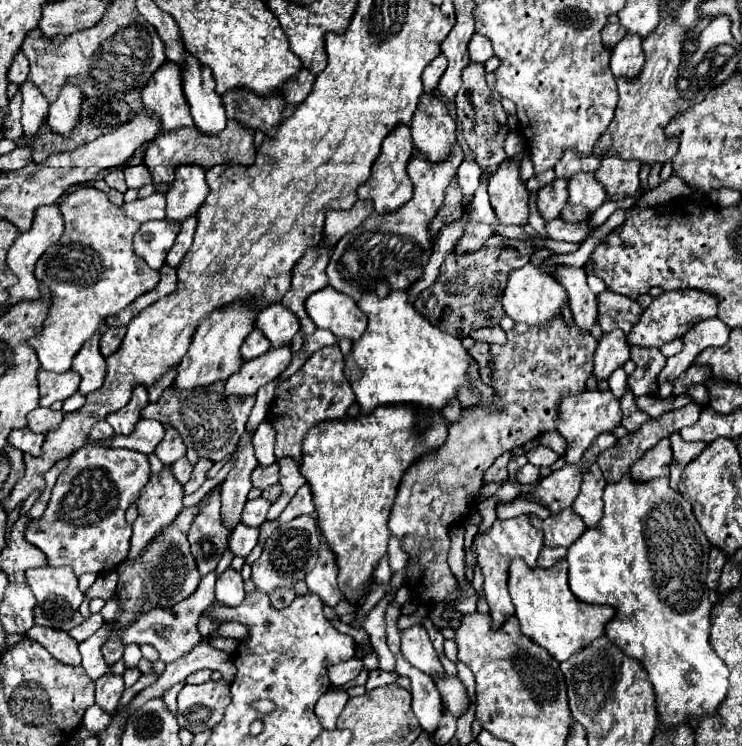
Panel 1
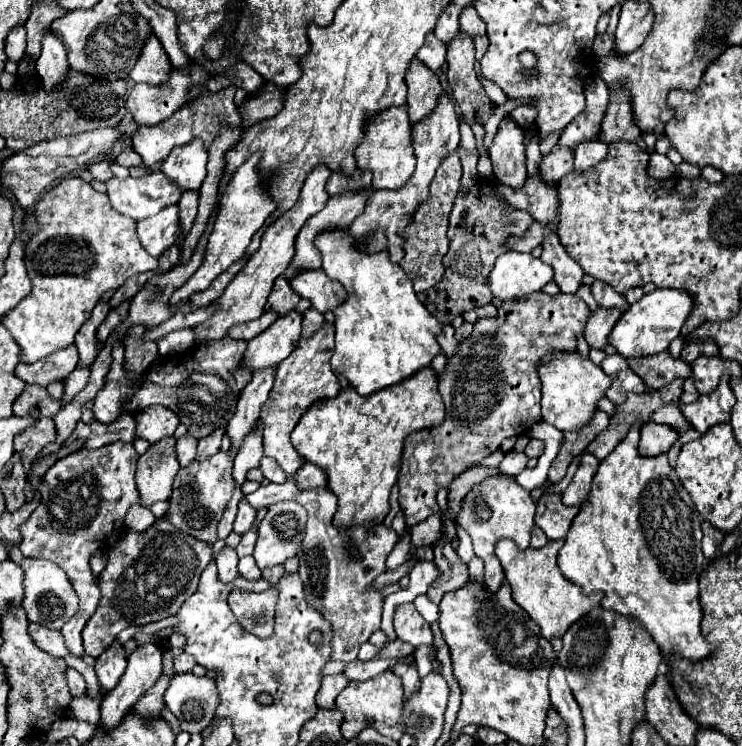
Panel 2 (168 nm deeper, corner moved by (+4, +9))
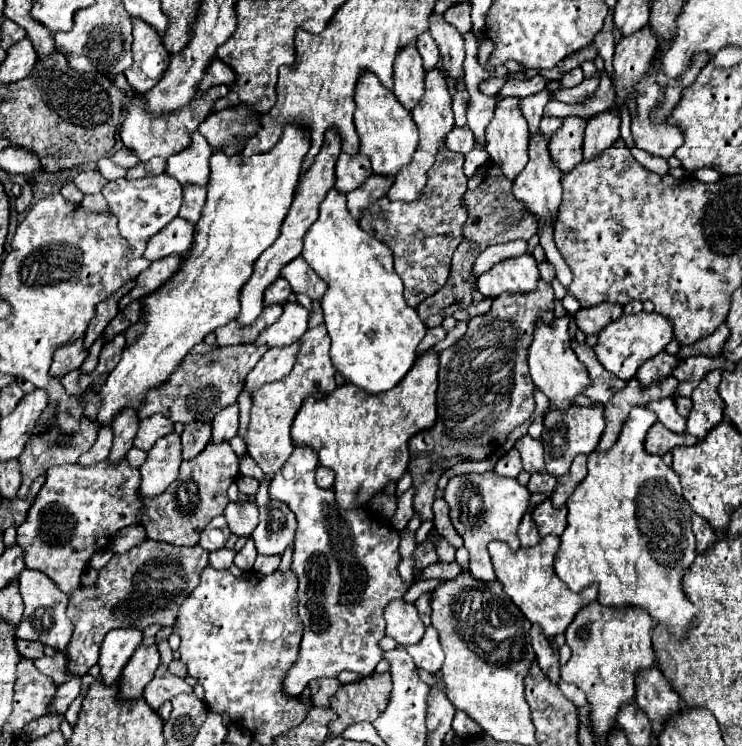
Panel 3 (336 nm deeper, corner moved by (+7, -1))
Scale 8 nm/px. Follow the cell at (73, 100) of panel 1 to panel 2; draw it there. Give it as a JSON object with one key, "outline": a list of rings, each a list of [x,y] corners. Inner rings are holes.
{"outline":[[[52,30],[44,32],[42,54],[34,66],[36,66],[36,72],[42,80],[42,84],[48,90],[52,90],[52,86],[56,86],[58,82],[64,80],[66,70],[68,70],[68,58],[66,58],[64,44],[52,34]]]}

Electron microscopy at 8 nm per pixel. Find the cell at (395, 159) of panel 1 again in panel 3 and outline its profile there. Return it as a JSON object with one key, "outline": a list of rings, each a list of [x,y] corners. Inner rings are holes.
{"outline":[[[365,72],[361,82],[355,88],[355,130],[359,134],[359,154],[367,156],[377,176],[395,178],[403,166],[407,166],[417,150],[417,126],[413,124],[411,114],[399,104],[395,94],[381,86],[381,82],[371,74]]]}

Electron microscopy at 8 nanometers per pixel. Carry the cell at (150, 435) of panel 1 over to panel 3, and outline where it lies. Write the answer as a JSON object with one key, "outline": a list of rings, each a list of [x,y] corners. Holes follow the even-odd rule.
{"outline":[[[101,426],[99,436],[97,436],[93,448],[79,458],[79,464],[81,466],[91,466],[91,464],[97,464],[97,462],[105,460],[109,456],[109,452],[111,452],[111,444],[113,444],[113,430],[111,430],[111,426]]]}

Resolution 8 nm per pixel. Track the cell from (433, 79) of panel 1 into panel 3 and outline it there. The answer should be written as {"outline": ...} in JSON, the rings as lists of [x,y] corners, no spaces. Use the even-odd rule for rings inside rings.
{"outline":[[[429,32],[421,34],[421,40],[417,40],[417,50],[419,50],[421,58],[423,58],[423,68],[433,70],[437,66],[437,62],[439,62],[439,48],[437,48],[437,44],[431,38]]]}

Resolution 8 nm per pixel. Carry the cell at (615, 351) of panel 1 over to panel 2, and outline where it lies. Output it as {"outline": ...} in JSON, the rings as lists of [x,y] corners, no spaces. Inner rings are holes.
{"outline":[[[602,306],[596,312],[590,312],[588,318],[588,326],[584,328],[584,338],[592,348],[602,348],[608,344],[608,332],[612,330],[612,326],[618,322],[618,318],[622,316],[622,310],[602,310]]]}

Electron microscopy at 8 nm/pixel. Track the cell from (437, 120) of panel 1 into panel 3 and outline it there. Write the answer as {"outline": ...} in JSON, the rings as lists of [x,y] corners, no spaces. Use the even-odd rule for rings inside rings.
{"outline":[[[411,44],[409,48],[403,48],[397,54],[395,60],[395,96],[397,100],[413,112],[417,102],[425,94],[425,70],[423,70],[423,60],[417,52],[417,48]]]}

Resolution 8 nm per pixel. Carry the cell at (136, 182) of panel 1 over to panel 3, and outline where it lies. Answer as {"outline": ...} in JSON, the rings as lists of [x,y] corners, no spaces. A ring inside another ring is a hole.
{"outline":[[[121,148],[119,152],[115,152],[115,154],[111,156],[111,160],[113,160],[115,164],[123,166],[123,168],[133,168],[133,166],[137,166],[137,164],[139,164],[137,156],[135,156],[133,152],[129,152],[127,148]]]}

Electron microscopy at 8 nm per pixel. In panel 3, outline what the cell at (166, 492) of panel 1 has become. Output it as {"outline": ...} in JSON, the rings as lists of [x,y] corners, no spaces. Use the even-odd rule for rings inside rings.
{"outline":[[[173,432],[157,440],[157,444],[147,452],[147,460],[141,470],[141,496],[155,498],[169,488],[177,478],[181,466],[181,440]]]}

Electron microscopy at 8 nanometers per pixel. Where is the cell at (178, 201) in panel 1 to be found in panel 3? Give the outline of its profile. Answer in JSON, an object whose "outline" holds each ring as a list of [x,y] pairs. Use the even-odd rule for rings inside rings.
{"outline":[[[195,132],[191,146],[185,148],[185,152],[179,152],[175,156],[167,158],[165,172],[173,176],[181,186],[197,184],[197,186],[207,186],[209,182],[209,158],[211,158],[211,146],[209,142]]]}

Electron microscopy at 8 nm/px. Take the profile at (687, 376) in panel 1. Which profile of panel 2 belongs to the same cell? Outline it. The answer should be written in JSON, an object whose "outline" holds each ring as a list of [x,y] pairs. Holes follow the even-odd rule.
{"outline":[[[688,340],[688,342],[684,344],[682,352],[680,352],[680,358],[690,364],[690,362],[694,362],[698,356],[702,356],[702,354],[706,354],[706,356],[716,356],[716,354],[718,354],[716,342],[712,342],[712,340]]]}

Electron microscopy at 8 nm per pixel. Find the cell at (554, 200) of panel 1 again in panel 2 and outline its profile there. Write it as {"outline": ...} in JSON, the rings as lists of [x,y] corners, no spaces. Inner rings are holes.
{"outline":[[[554,146],[552,152],[542,156],[540,162],[540,174],[544,182],[548,184],[560,182],[560,178],[564,178],[568,172],[574,170],[572,162],[574,162],[574,150],[568,150],[566,146]]]}

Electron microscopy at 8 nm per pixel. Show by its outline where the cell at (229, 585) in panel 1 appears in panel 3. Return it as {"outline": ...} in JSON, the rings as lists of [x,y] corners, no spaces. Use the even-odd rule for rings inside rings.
{"outline":[[[221,548],[221,550],[215,550],[215,552],[209,554],[209,564],[215,570],[229,570],[231,564],[233,564],[233,558],[235,558],[235,550]]]}

